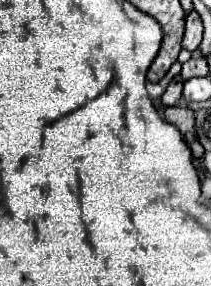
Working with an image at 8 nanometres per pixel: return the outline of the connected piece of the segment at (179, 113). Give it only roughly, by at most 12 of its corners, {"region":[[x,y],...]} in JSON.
{"region":[[168,107],[166,123],[188,137],[194,133],[194,111]]}

